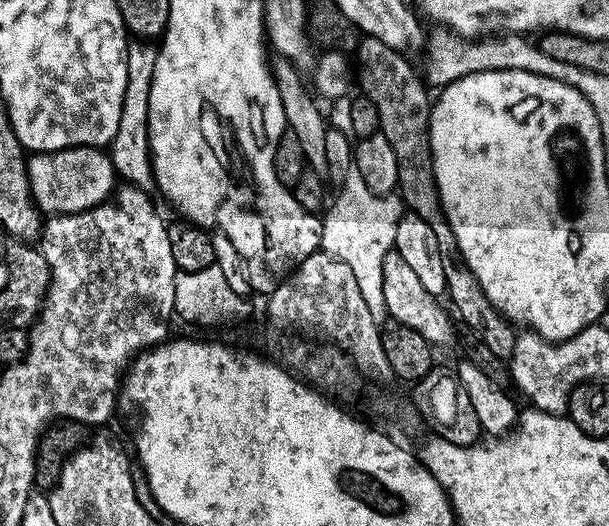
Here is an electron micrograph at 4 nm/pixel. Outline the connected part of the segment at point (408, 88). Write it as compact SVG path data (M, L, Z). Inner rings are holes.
M365 36L362 41L357 48L355 80L356 83L357 80L361 83L360 91L363 95L375 102L375 110L379 110L379 131L383 138L387 138L387 142L391 142L391 150L395 150L395 162L399 162L396 186L399 199L408 211L423 218L423 222L427 222L427 226L435 230L435 243L439 246L439 258L443 262L447 296L448 299L453 299L459 320L461 315L462 322L467 327L474 328L478 338L502 362L508 361L513 355L514 329L510 321L491 306L491 302L483 294L483 286L479 286L475 274L471 274L471 270L466 266L441 205L433 173L433 151L429 145L430 89L422 82L418 71L416 74L412 66L405 61L408 59L391 46L387 46L387 42L379 42L374 36Z

